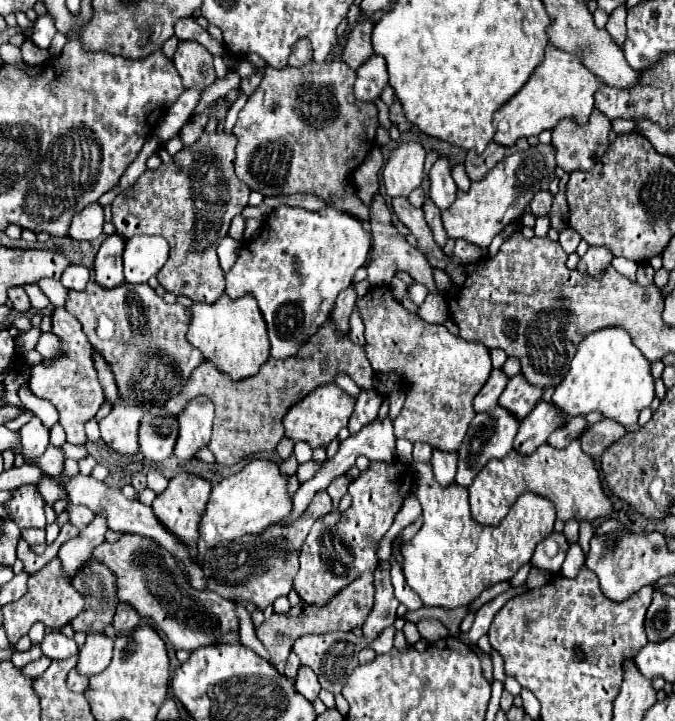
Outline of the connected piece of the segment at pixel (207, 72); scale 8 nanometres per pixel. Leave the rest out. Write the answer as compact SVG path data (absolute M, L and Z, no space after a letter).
M179 41L173 61L179 75L183 77L185 89L193 85L209 87L217 79L213 69L213 55L197 41Z

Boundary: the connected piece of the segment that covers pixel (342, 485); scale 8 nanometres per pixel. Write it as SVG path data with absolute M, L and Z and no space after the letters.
M341 475L339 479L333 479L331 485L327 487L327 493L331 495L331 499L333 499L335 505L337 505L339 499L347 493L347 485L349 485L349 477L347 477L347 475Z

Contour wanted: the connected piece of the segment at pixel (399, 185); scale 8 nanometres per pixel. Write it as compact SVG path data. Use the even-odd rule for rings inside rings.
M417 141L401 143L391 151L389 161L383 169L385 191L391 197L407 197L423 181L425 149Z

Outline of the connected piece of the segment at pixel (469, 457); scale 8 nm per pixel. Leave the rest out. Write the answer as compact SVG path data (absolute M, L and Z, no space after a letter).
M497 405L491 411L477 413L475 421L471 421L471 429L467 431L467 437L463 439L463 445L459 449L459 469L457 469L455 483L463 485L463 487L469 487L473 477L481 471L481 467L487 465L489 459L505 457L513 449L517 429L519 429L519 419L501 405Z

